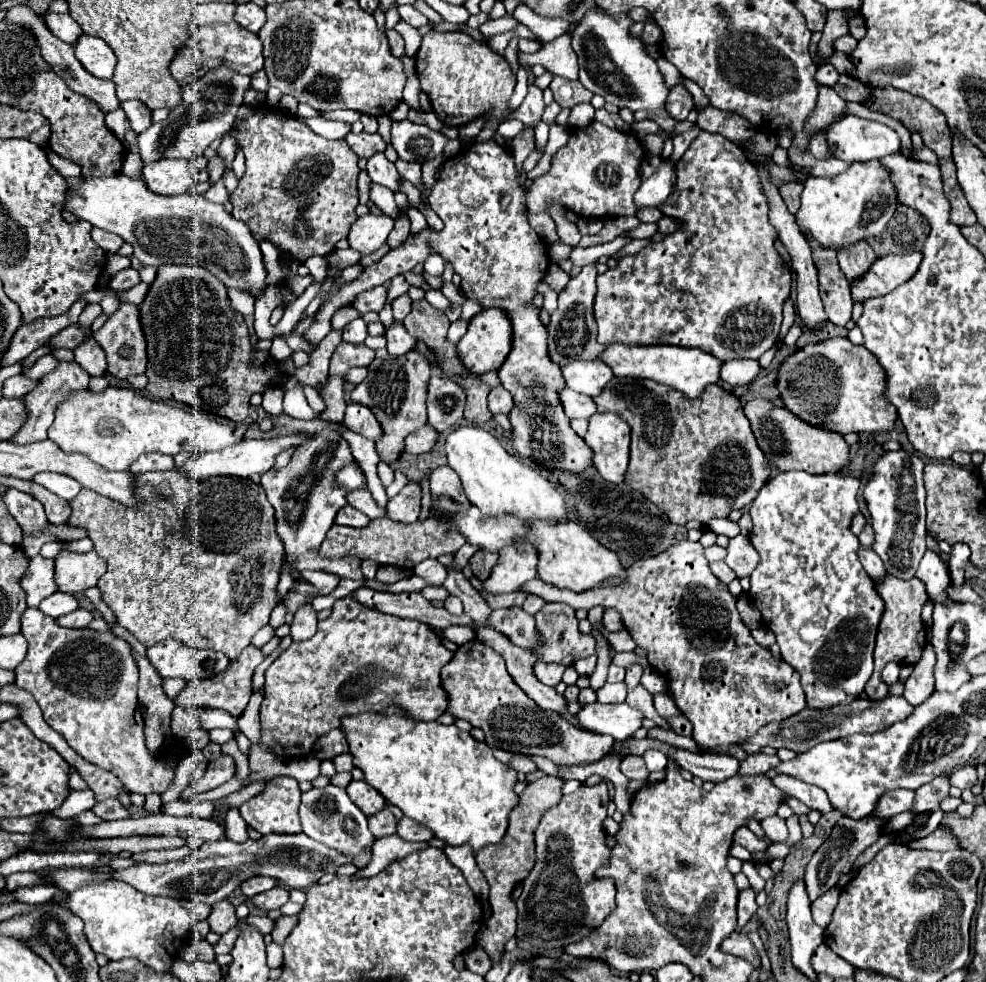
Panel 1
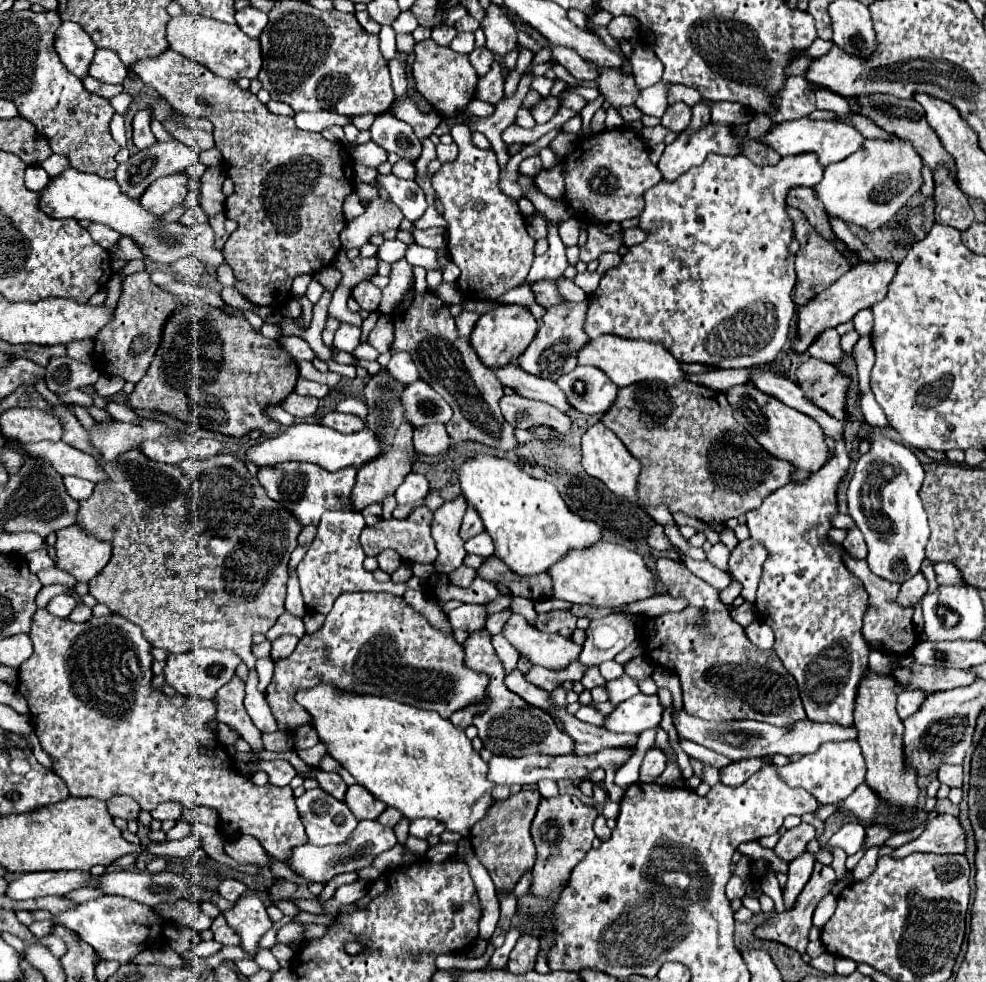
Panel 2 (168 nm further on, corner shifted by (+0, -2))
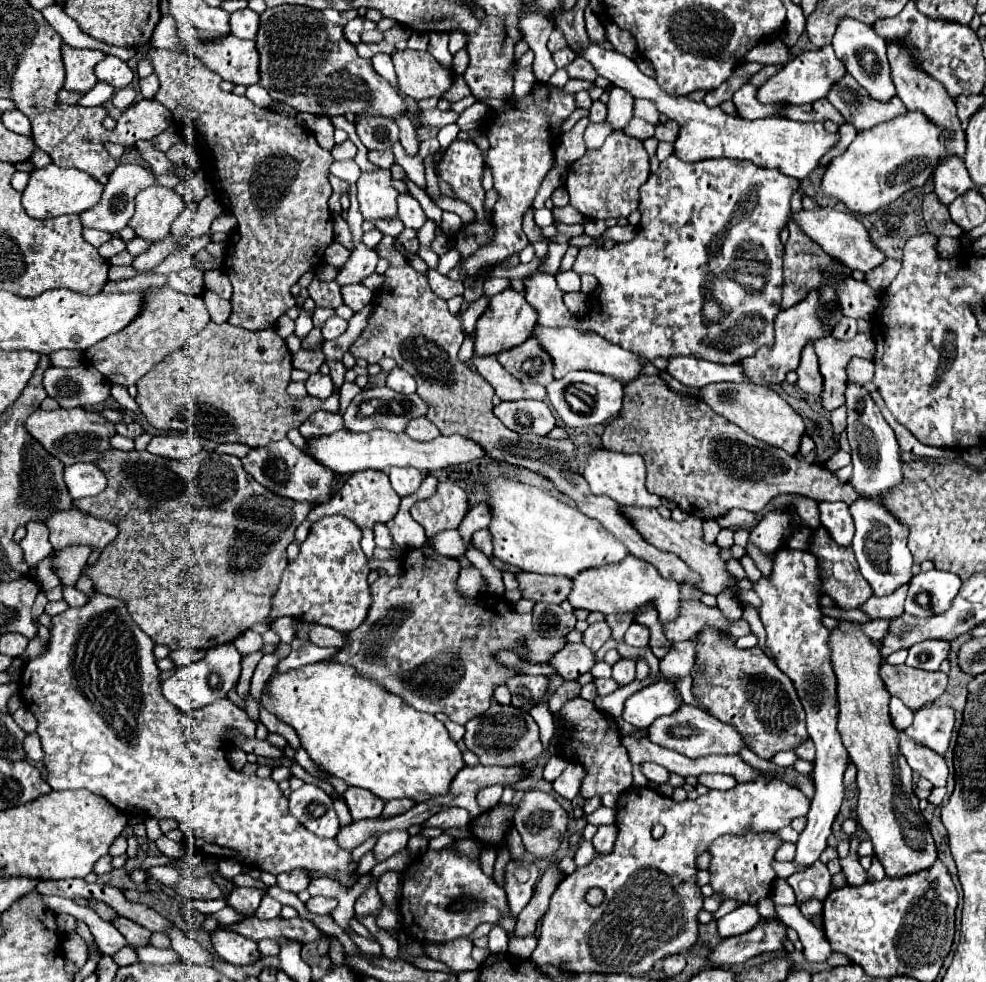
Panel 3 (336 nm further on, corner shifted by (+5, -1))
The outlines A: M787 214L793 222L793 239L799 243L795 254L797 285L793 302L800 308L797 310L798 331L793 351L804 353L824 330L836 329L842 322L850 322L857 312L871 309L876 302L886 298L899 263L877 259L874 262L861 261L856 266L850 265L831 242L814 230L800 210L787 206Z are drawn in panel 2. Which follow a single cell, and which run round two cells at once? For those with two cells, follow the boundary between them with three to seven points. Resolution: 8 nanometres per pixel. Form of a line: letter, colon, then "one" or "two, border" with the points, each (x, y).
A: two, border (851, 265), (838, 279), (800, 307)

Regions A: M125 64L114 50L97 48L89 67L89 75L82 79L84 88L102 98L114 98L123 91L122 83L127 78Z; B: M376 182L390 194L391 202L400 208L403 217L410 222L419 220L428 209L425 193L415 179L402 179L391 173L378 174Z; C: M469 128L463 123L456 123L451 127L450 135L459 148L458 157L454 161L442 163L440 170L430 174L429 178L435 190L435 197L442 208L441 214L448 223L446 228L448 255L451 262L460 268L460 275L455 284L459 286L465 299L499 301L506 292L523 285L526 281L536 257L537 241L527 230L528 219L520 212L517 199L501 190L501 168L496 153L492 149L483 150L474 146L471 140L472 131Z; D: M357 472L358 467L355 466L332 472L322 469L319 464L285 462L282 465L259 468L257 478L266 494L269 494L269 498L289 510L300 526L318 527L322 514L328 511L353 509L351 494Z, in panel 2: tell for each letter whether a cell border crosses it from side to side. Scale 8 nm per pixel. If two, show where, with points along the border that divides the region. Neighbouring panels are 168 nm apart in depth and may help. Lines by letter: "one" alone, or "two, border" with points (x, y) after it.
A: two, border (88, 75), (96, 77), (101, 81), (119, 83), (121, 85)
B: one
C: one
D: one

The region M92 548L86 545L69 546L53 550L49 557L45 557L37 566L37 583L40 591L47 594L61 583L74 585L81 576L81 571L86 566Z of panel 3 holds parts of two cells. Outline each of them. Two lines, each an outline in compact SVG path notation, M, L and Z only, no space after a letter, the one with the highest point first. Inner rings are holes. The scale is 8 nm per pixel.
M86 545L69 546L53 550L49 558L51 560L51 569L61 580L63 585L74 585L81 576L81 571L86 566L92 548Z
M45 557L37 566L37 583L40 586L40 591L47 594L47 592L52 591L56 587L61 585L61 580L51 569L51 560L49 557Z

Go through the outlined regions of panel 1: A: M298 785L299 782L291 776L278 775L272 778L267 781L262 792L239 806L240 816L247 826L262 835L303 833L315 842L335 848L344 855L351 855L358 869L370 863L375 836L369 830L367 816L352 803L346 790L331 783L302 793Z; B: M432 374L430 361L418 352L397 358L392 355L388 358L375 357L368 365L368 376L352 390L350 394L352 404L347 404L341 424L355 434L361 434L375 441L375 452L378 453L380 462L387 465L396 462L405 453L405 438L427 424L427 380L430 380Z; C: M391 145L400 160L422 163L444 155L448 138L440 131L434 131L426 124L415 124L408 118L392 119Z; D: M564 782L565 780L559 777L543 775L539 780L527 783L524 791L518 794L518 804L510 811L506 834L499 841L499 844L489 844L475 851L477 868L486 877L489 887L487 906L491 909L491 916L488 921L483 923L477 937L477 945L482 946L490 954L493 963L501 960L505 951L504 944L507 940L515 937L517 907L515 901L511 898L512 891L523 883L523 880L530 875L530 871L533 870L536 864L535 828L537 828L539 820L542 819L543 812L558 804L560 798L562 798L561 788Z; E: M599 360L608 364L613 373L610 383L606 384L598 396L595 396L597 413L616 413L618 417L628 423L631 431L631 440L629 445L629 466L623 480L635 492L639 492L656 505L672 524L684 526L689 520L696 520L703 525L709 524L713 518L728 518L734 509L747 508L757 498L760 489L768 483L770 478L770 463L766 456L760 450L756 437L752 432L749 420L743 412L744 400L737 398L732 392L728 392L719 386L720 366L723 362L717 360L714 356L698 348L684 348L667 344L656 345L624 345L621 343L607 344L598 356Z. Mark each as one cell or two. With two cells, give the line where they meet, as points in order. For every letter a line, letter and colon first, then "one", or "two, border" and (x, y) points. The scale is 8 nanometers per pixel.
A: two, border (302, 793), (298, 806), (298, 816), (302, 832)
B: two, border (352, 403), (361, 403), (371, 411), (381, 428), (381, 434), (375, 441)
C: one
D: one
E: two, border (613, 377), (653, 379), (674, 387), (689, 397), (700, 395), (710, 383), (717, 383)

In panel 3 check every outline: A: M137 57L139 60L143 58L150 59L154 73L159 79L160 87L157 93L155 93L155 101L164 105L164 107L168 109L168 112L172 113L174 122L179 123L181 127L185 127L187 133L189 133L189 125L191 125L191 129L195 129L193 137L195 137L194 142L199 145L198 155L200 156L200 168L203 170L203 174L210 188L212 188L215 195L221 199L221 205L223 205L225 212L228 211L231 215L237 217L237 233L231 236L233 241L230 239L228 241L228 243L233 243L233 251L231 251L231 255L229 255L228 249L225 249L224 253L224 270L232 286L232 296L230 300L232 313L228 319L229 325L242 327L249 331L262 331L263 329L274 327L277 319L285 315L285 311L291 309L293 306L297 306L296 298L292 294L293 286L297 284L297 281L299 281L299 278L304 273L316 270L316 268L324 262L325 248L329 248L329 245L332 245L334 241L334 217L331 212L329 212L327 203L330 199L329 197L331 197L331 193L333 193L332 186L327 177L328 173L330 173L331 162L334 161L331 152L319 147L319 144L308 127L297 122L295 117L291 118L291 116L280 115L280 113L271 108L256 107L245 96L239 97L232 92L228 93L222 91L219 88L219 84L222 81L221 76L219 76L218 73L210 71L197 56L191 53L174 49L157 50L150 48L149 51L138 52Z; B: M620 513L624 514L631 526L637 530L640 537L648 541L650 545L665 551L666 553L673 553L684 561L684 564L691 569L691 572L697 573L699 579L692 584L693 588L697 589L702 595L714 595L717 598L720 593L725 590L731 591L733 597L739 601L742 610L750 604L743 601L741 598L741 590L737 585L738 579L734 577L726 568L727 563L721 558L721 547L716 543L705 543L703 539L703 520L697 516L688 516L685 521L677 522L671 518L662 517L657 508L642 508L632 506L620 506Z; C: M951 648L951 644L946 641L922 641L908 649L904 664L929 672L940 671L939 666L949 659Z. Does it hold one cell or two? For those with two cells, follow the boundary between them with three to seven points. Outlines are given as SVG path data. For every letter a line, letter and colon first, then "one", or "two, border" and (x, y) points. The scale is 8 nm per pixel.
A: one
B: one
C: one

